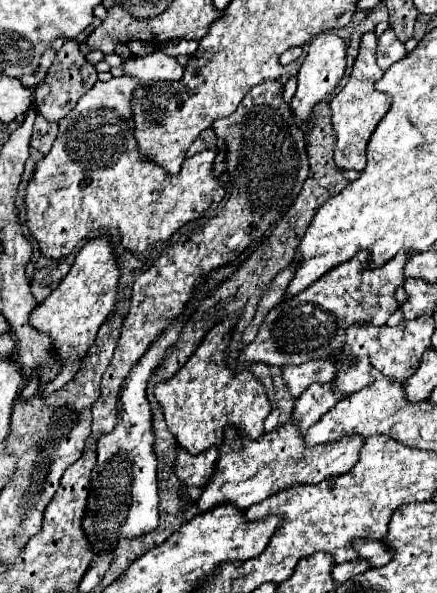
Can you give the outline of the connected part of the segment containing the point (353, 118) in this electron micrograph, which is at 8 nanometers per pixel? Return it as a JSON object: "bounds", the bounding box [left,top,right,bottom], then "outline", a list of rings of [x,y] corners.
{"bounds":[330,33,392,171],"outline":[[[366,33],[362,37],[360,43],[360,53],[356,57],[352,75],[348,77],[346,87],[330,101],[332,107],[332,121],[334,121],[334,129],[336,129],[336,149],[334,149],[334,161],[340,169],[348,171],[348,169],[356,169],[362,171],[366,165],[366,145],[368,145],[368,137],[372,137],[376,125],[382,121],[382,117],[388,113],[390,105],[392,105],[392,97],[380,93],[374,83],[384,75],[384,71],[376,65],[376,35],[374,33]]]}

